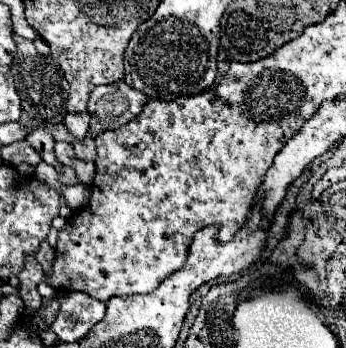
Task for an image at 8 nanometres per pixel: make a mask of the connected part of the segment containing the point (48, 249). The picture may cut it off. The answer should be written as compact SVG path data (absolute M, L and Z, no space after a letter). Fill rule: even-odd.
M43 241L43 245L39 247L39 251L37 251L37 261L41 263L41 267L43 267L43 271L47 273L49 269L51 269L51 263L53 263L53 257L55 257L55 249L47 243L47 241Z

